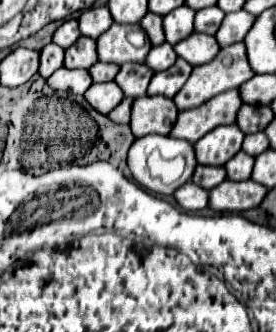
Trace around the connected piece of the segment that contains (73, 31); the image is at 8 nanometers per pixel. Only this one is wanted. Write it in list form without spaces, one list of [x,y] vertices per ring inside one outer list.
[[[67,19],[67,21],[55,31],[53,43],[57,43],[57,45],[63,47],[63,49],[67,49],[67,47],[71,47],[79,37],[81,37],[81,31],[79,31],[79,27],[77,27],[77,19]]]

